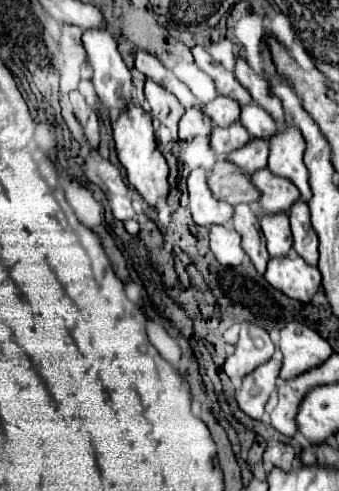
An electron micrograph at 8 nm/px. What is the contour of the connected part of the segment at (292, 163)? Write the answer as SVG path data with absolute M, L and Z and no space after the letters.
M287 122L285 128L279 130L279 134L275 134L269 140L269 170L277 176L285 176L287 180L291 180L299 192L301 192L301 200L309 202L309 198L313 196L309 190L309 182L307 182L307 170L303 164L303 154L305 154L305 140L301 136L301 132L291 126L291 122Z

